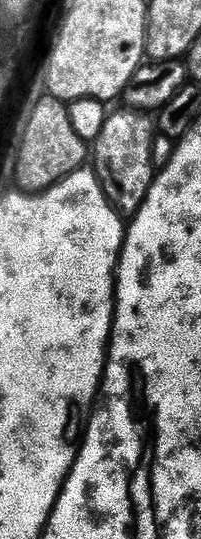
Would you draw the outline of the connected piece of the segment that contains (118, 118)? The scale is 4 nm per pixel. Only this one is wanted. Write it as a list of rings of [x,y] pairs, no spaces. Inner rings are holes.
[[[121,107],[118,113],[110,112],[106,116],[103,131],[99,131],[99,139],[92,142],[93,157],[97,160],[97,165],[95,164],[97,179],[101,182],[105,198],[122,215],[137,214],[151,191],[155,176],[154,136],[155,121],[148,112]]]

